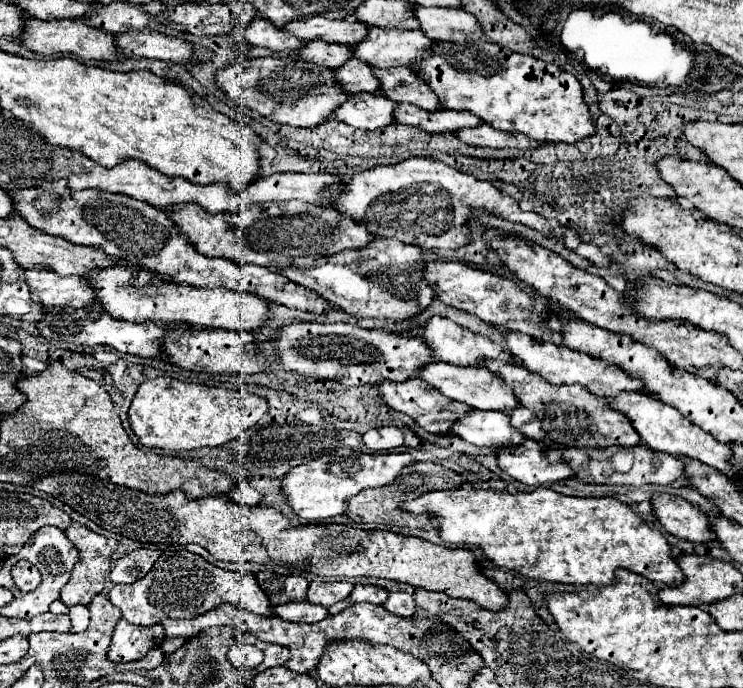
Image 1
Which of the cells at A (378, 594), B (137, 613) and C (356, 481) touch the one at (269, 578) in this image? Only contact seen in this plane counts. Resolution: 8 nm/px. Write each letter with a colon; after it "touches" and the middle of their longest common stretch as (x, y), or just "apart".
A: apart
B: touches (263, 592)
C: apart

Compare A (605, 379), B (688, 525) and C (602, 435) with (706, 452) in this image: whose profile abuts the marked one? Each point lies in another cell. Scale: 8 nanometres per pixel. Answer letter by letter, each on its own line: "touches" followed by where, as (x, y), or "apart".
A: touches (625, 391)
B: apart
C: touches (627, 417)

